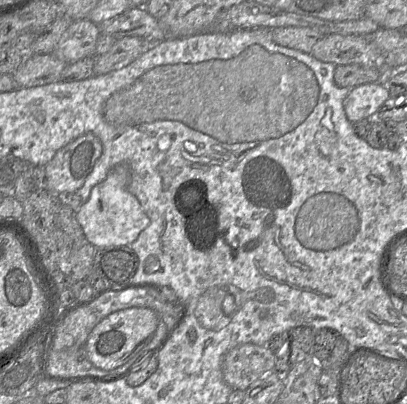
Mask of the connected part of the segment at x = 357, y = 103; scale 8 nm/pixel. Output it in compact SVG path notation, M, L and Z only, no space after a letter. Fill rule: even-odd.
M366 83L351 88L343 102L344 111L349 122L356 123L375 115L391 96L387 84Z

